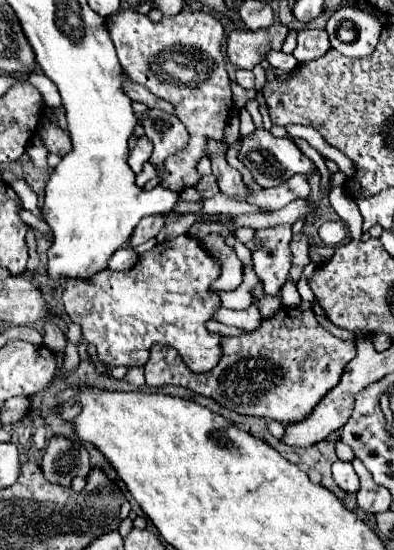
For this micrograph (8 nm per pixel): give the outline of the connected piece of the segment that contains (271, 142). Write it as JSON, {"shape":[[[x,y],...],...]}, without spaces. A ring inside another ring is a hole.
{"shape":[[[255,129],[251,135],[247,135],[243,139],[243,147],[239,151],[239,159],[245,163],[245,167],[253,173],[255,181],[261,187],[275,187],[277,183],[285,181],[287,177],[295,175],[295,173],[303,173],[307,177],[311,177],[313,173],[317,173],[315,163],[299,151],[299,147],[290,137],[275,137],[271,131],[267,129]]]}

